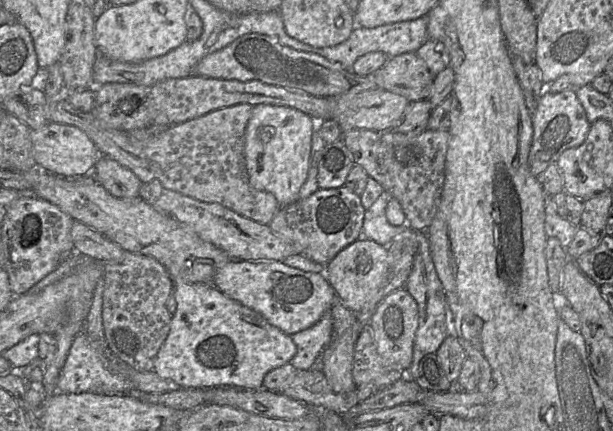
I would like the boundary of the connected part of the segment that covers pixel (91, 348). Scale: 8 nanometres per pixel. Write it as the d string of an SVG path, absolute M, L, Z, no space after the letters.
M102 276L95 288L93 302L85 319L84 329L76 335L69 349L65 364L57 380L57 392L95 393L99 395L125 395L133 389L132 383L117 372L119 358L109 349L102 322L103 294L105 280Z

